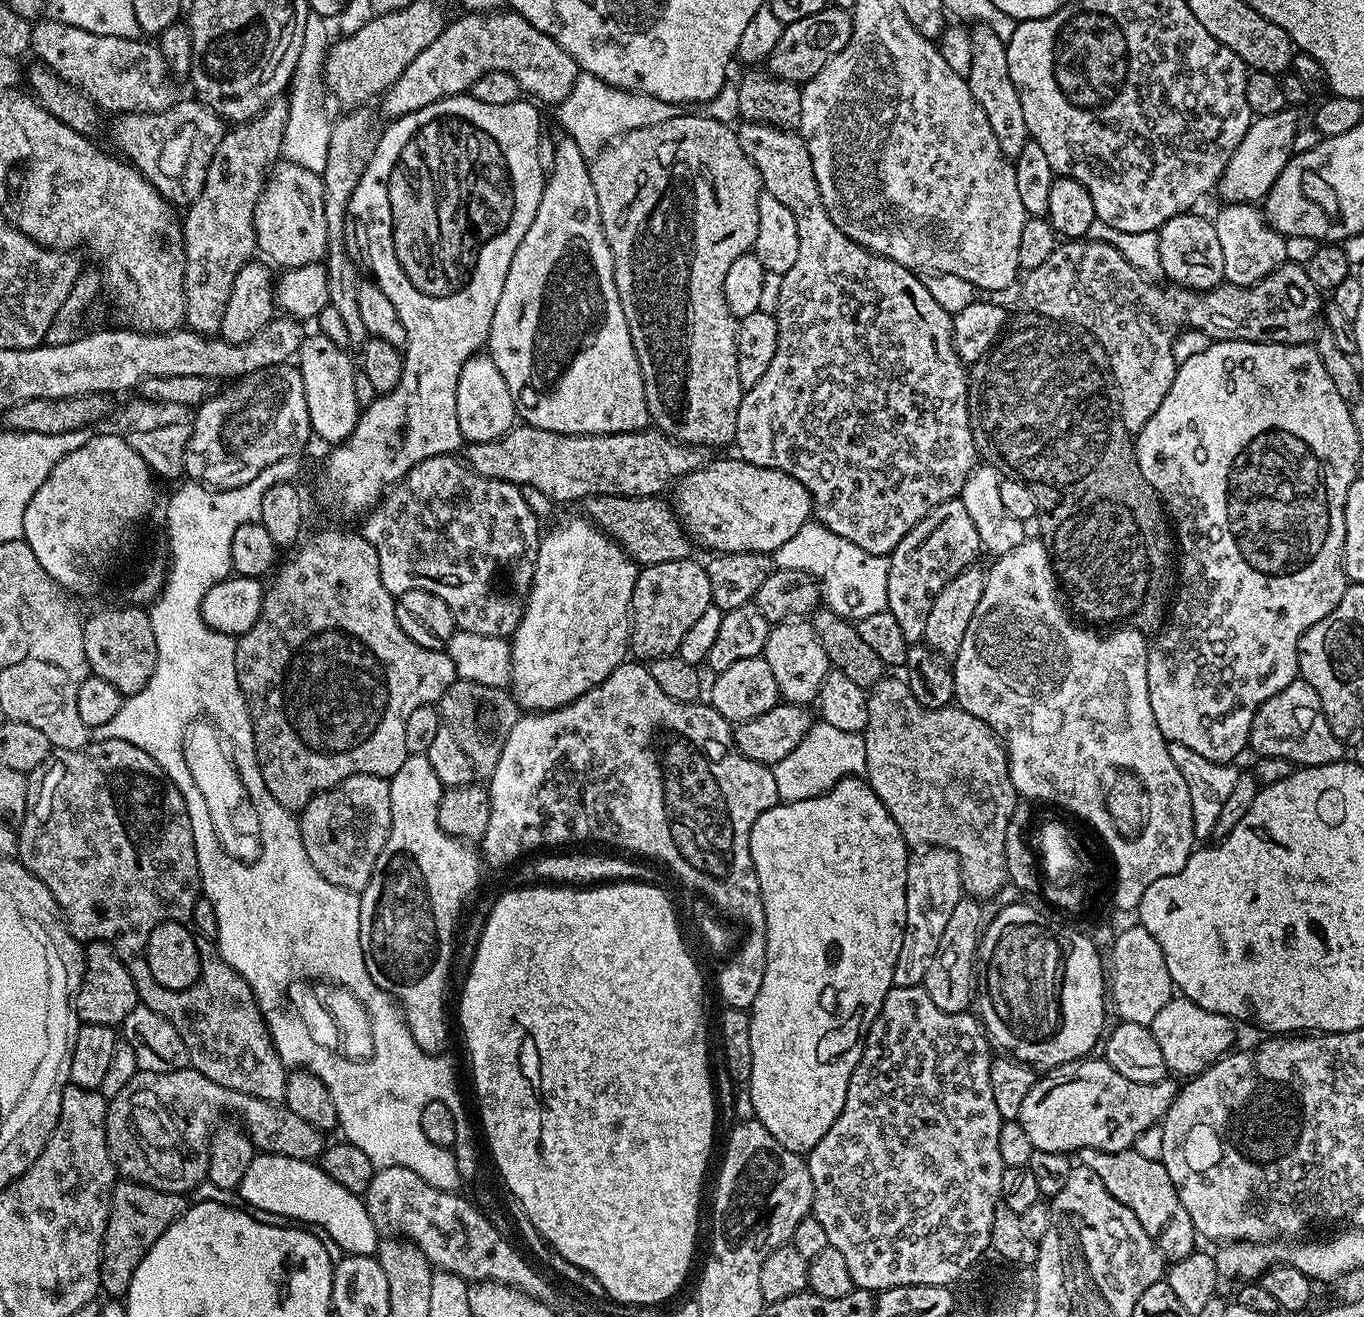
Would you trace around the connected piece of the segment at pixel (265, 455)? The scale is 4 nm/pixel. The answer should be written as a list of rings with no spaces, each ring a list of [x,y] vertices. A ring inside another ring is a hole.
[[[295,363],[276,364],[253,376],[243,377],[229,388],[232,388],[229,392],[221,391],[215,398],[195,409],[190,442],[184,455],[187,479],[217,490],[246,486],[246,482],[250,482],[250,478],[258,478],[266,466],[274,466],[274,462],[282,458],[297,455],[301,451],[299,448],[314,436],[307,412],[302,374]]]

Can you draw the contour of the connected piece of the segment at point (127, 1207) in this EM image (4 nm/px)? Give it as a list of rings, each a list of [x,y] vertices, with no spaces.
[[[121,1179],[112,1190],[112,1205],[108,1211],[108,1225],[104,1235],[104,1248],[100,1251],[100,1286],[103,1291],[112,1298],[127,1297],[130,1290],[130,1282],[134,1278],[134,1262],[132,1258],[132,1246],[126,1244],[124,1232],[126,1230],[160,1230],[166,1234],[178,1217],[184,1215],[184,1211],[189,1208],[190,1200],[187,1195],[179,1192],[163,1192],[157,1188],[151,1188],[145,1184],[135,1184],[133,1180]]]

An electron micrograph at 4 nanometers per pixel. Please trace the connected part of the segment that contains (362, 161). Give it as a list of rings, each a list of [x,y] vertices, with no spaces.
[[[356,106],[345,114],[341,120],[337,119],[332,126],[330,134],[330,151],[326,154],[326,170],[320,176],[322,182],[322,211],[326,213],[326,230],[328,231],[328,250],[326,253],[326,271],[328,273],[328,302],[338,310],[342,317],[346,330],[348,331],[348,342],[352,346],[363,345],[364,341],[369,339],[366,330],[366,322],[362,322],[362,313],[358,306],[358,286],[362,282],[362,276],[356,269],[354,261],[348,257],[348,248],[344,245],[344,227],[350,224],[348,215],[348,203],[350,198],[354,198],[354,190],[358,190],[358,182],[362,182],[362,174],[366,174],[366,166],[370,166],[370,158],[374,158],[374,150],[380,141],[382,124],[376,121],[377,113],[371,112],[371,107]]]

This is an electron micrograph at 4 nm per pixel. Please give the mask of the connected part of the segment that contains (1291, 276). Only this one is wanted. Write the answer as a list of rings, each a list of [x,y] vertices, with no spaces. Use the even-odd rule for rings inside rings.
[[[1081,238],[1065,239],[1057,243],[1054,254],[1046,258],[1034,270],[1024,272],[1020,292],[1024,295],[1025,309],[1039,309],[1051,316],[1066,316],[1070,320],[1087,325],[1103,341],[1108,349],[1108,365],[1112,371],[1112,382],[1116,390],[1116,403],[1120,417],[1130,433],[1138,433],[1146,422],[1154,416],[1154,410],[1162,406],[1162,398],[1170,390],[1178,367],[1174,358],[1174,342],[1181,331],[1189,327],[1188,308],[1184,304],[1196,304],[1195,327],[1206,330],[1213,341],[1241,340],[1255,344],[1307,344],[1315,341],[1320,320],[1320,300],[1322,294],[1306,278],[1302,264],[1285,263],[1276,268],[1266,278],[1250,286],[1238,286],[1227,282],[1211,288],[1208,292],[1193,292],[1190,288],[1168,286],[1159,288],[1155,279],[1138,271],[1114,246],[1101,240]]]

